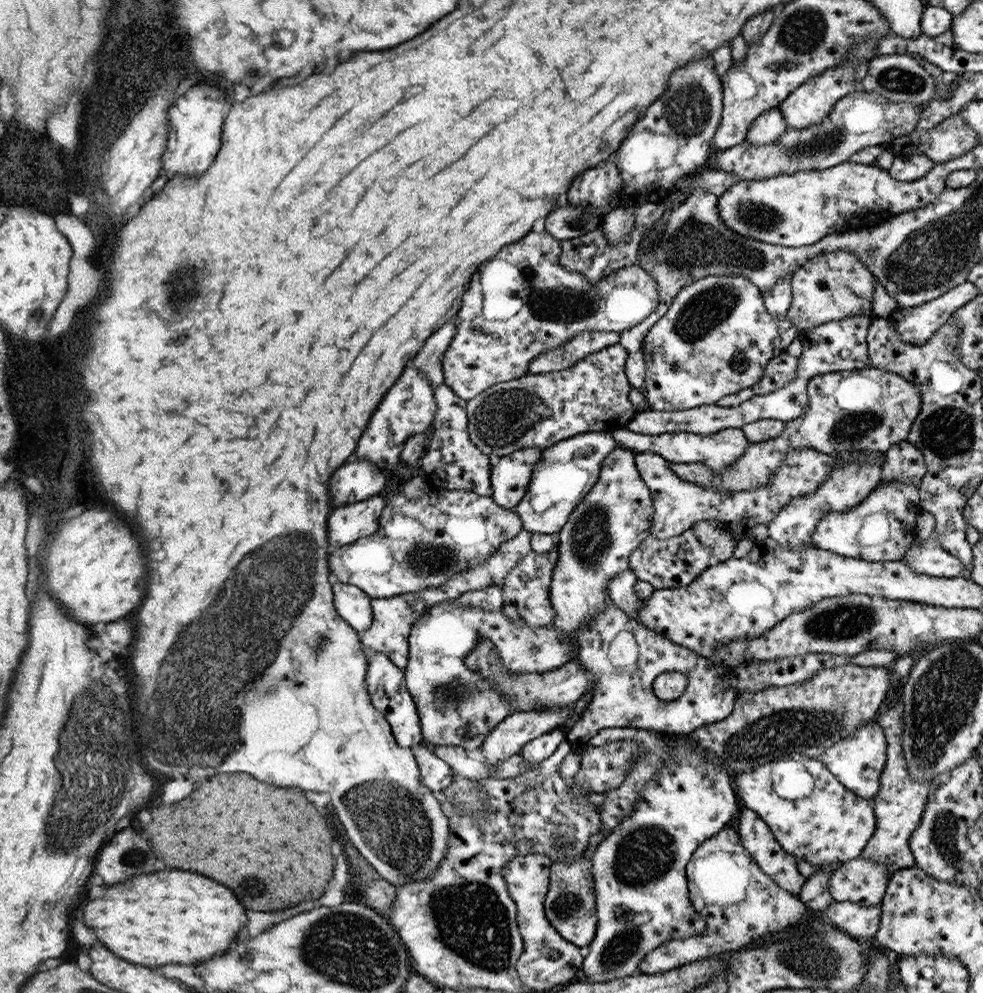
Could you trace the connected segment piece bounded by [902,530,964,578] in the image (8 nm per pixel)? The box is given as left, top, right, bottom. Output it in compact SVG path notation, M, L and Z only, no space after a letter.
M934 530L926 543L916 543L906 550L902 562L917 574L938 578L960 577L964 566L948 550L942 548L940 533Z

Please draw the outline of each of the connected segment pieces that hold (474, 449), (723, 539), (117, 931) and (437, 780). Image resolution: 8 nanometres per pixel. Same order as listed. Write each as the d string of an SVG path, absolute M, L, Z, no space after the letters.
M448 383L434 389L438 410L429 431L426 451L420 466L435 490L466 490L482 496L492 496L492 458L484 454L471 440L468 432L467 401L458 398Z
M712 521L698 522L698 525L692 528L692 532L696 534L704 548L713 550L712 557L716 561L723 562L731 559L736 549L740 547L739 541L734 539L726 526L712 523Z
M168 870L168 872L140 874L138 878L130 878L130 882L108 886L106 896L84 904L84 922L86 926L98 932L98 940L104 946L110 946L114 954L122 954L126 962L142 966L196 964L210 960L214 956L222 956L224 950L230 948L232 940L246 924L246 910L226 886L194 872Z
M420 745L413 747L418 765L421 768L421 778L426 787L435 793L444 790L456 778L454 771L434 752Z

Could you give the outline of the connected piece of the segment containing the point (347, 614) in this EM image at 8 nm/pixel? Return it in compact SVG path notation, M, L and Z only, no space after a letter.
M336 580L333 593L335 594L334 605L336 605L336 609L358 634L372 626L372 598L363 590L360 590L357 586Z

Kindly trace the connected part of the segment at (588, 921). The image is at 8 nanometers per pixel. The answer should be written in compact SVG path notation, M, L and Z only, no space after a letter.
M589 854L574 857L569 861L553 861L549 881L544 901L548 920L568 942L579 947L588 946L595 937L598 922Z

